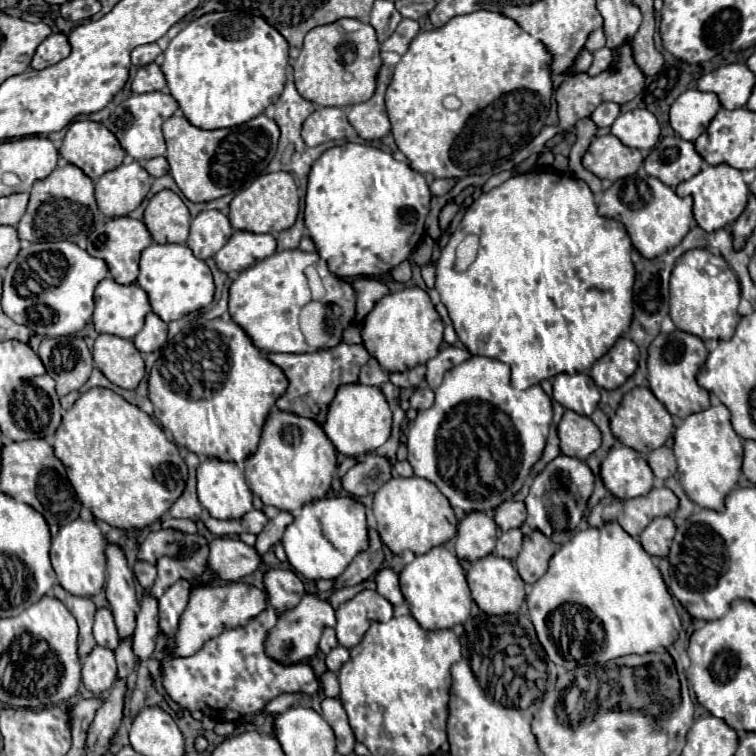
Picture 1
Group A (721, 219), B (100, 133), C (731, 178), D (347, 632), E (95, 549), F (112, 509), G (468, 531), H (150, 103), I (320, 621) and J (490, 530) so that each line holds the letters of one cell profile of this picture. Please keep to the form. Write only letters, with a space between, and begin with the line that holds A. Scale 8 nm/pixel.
A C
B
D
E
F
G J
H
I

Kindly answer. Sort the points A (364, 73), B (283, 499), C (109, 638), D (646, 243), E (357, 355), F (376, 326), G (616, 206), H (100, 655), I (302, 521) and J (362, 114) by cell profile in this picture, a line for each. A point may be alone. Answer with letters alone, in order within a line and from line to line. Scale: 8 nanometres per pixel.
A
B
C
D G
E
F
H
I
J

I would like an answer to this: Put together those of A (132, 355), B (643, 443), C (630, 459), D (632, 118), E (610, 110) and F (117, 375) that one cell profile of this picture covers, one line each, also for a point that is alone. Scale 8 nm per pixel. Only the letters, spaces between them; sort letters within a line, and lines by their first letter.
A F
B
C
D
E

